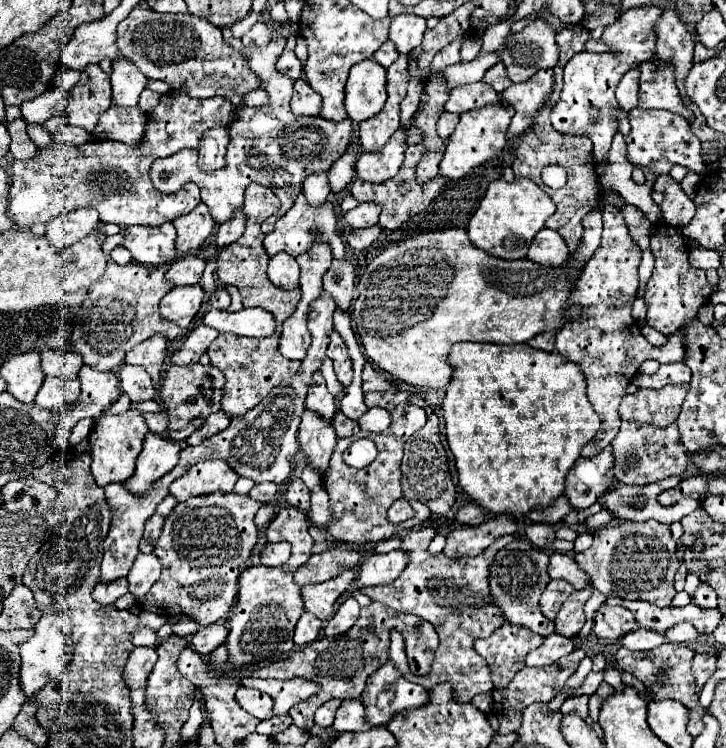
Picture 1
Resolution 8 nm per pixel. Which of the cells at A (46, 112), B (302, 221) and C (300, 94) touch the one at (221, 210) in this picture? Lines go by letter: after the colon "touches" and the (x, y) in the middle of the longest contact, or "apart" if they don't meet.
A: apart
B: touches (284, 214)
C: touches (290, 105)

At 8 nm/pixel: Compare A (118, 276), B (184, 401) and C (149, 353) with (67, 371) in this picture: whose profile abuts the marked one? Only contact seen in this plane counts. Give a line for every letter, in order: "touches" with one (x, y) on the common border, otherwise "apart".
A: touches (78, 355)
B: apart
C: apart

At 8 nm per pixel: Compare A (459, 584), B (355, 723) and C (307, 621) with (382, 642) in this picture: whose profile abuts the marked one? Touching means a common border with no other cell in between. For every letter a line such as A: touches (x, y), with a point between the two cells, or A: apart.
A: touches (420, 617)
B: touches (351, 696)
C: touches (307, 645)

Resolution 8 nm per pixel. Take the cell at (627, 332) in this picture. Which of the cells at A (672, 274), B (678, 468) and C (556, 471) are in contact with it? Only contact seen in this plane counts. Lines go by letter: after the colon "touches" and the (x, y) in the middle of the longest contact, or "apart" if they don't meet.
A: touches (676, 330)
B: touches (616, 434)
C: touches (586, 395)

